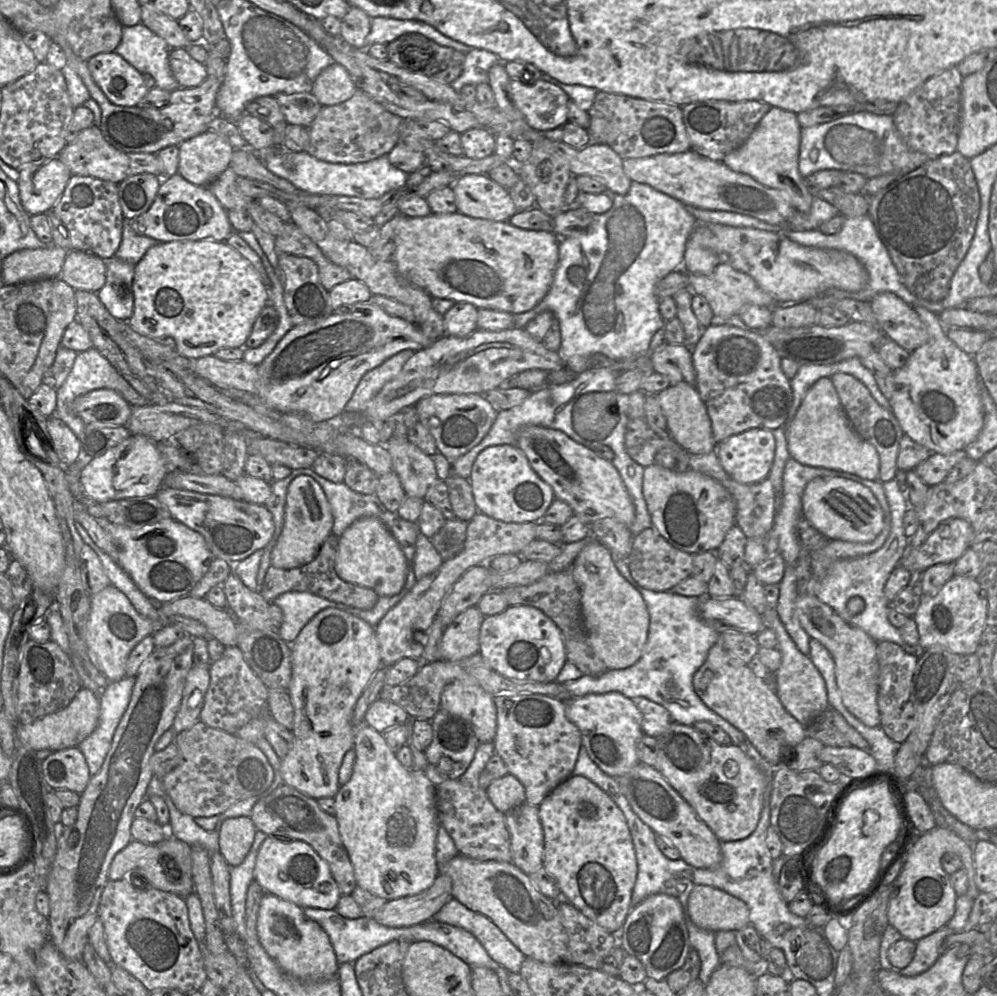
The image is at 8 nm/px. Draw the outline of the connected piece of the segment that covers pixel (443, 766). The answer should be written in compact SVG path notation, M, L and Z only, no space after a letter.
M440 708L431 720L433 737L425 750L429 764L434 765L446 779L460 778L469 767L479 741L469 723Z

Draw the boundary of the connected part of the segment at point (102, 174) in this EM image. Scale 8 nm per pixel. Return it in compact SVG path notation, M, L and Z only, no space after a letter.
M96 125L80 132L72 143L66 144L58 157L70 169L72 175L91 176L116 184L141 173L163 177L163 164L156 154L119 151L106 142Z

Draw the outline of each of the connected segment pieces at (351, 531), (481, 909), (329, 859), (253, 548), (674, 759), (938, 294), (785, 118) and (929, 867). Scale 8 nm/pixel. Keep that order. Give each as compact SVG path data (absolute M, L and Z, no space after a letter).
M366 517L354 522L339 537L335 571L342 580L372 589L379 597L394 596L406 583L408 562L387 527L375 517Z
M458 854L441 868L439 874L446 874L451 878L454 899L489 918L526 957L546 964L568 963L568 937L560 920L557 901L542 895L529 875L512 862L481 861Z
M283 783L253 806L250 818L256 829L267 836L301 840L309 844L327 862L341 894L351 895L357 883L352 863L341 840L337 820L334 815L323 811L316 799Z
M161 487L156 497L172 518L204 537L214 558L232 565L265 548L275 531L273 516L265 505L171 487Z
M672 721L668 729L657 737L658 757L654 768L691 805L717 838L723 841L748 837L756 828L764 803L769 777L737 745L720 745L706 734Z
M958 152L931 157L929 161L869 198L869 215L887 248L902 282L917 297L939 302L947 297L952 277L973 240L980 213L980 193L970 160Z
M771 107L749 138L722 162L735 172L747 174L762 185L781 191L795 210L808 213L813 195L798 170L801 129L797 114Z
M934 827L920 835L909 849L899 877L893 882L888 906L888 921L904 939L917 942L947 926L955 913L957 895L941 864L945 853L957 854L963 863L967 878L975 877L972 846L947 827Z

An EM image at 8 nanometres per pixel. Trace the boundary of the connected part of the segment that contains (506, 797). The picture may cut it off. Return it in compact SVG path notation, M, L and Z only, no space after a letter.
M510 773L493 780L485 789L493 805L504 814L526 800L523 784Z

